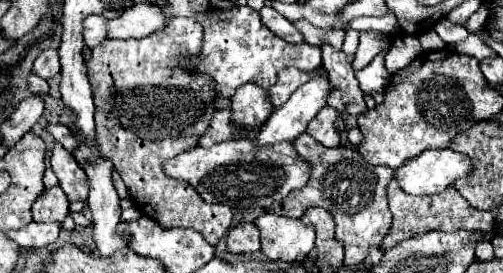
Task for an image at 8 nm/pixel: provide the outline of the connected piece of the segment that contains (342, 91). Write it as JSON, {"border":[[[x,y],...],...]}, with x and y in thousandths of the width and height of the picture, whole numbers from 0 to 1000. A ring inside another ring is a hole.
{"border":[[[644,168],[640,220],[644,220],[644,249],[652,256],[652,286],[660,315],[652,344],[652,388],[660,388],[672,410],[692,410],[700,425],[724,410],[728,381],[720,359],[720,330],[712,315],[712,293],[704,286],[704,256],[688,198],[656,168]]]}

